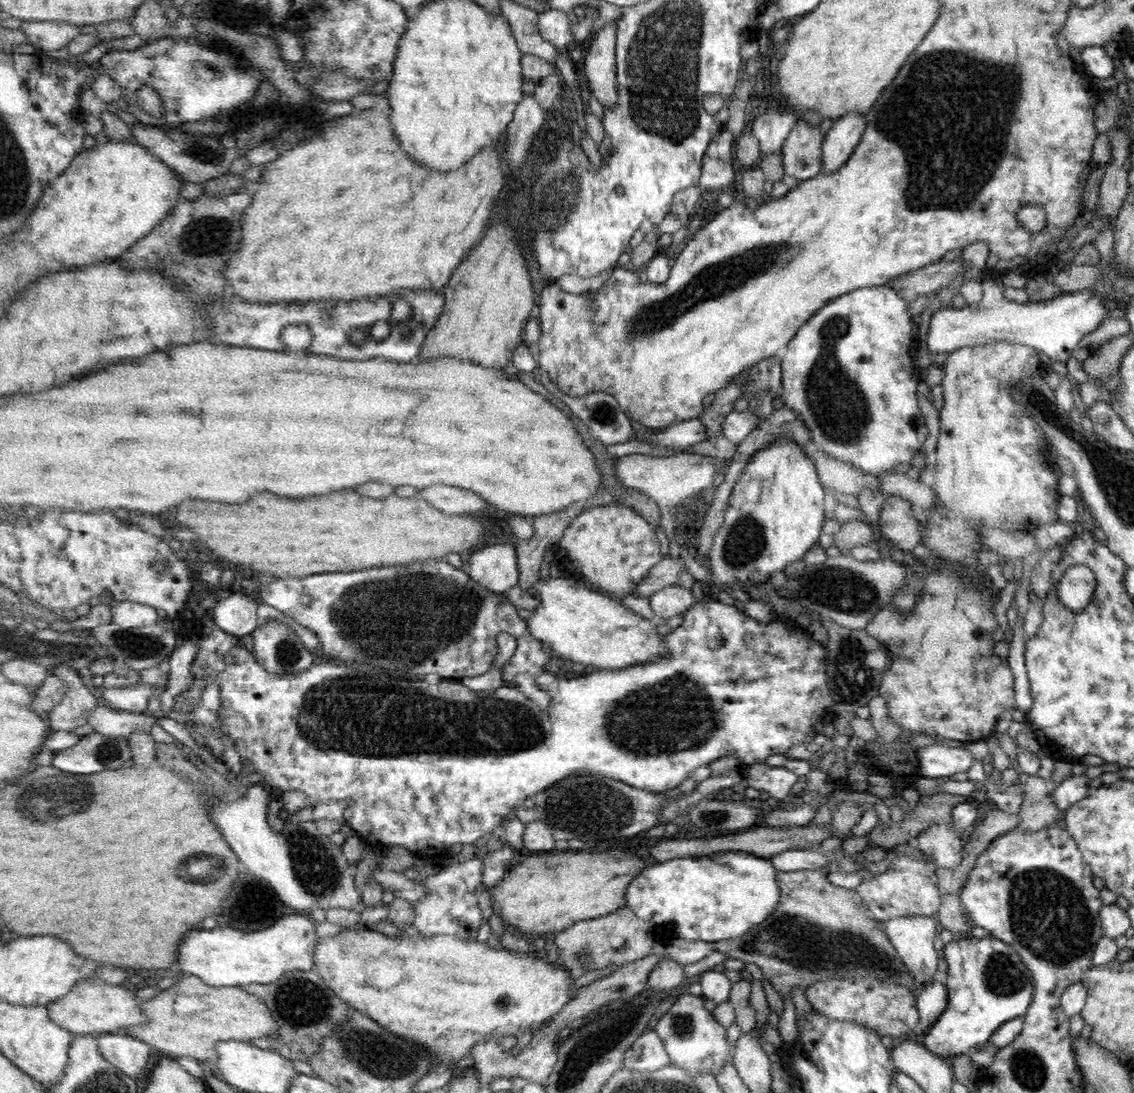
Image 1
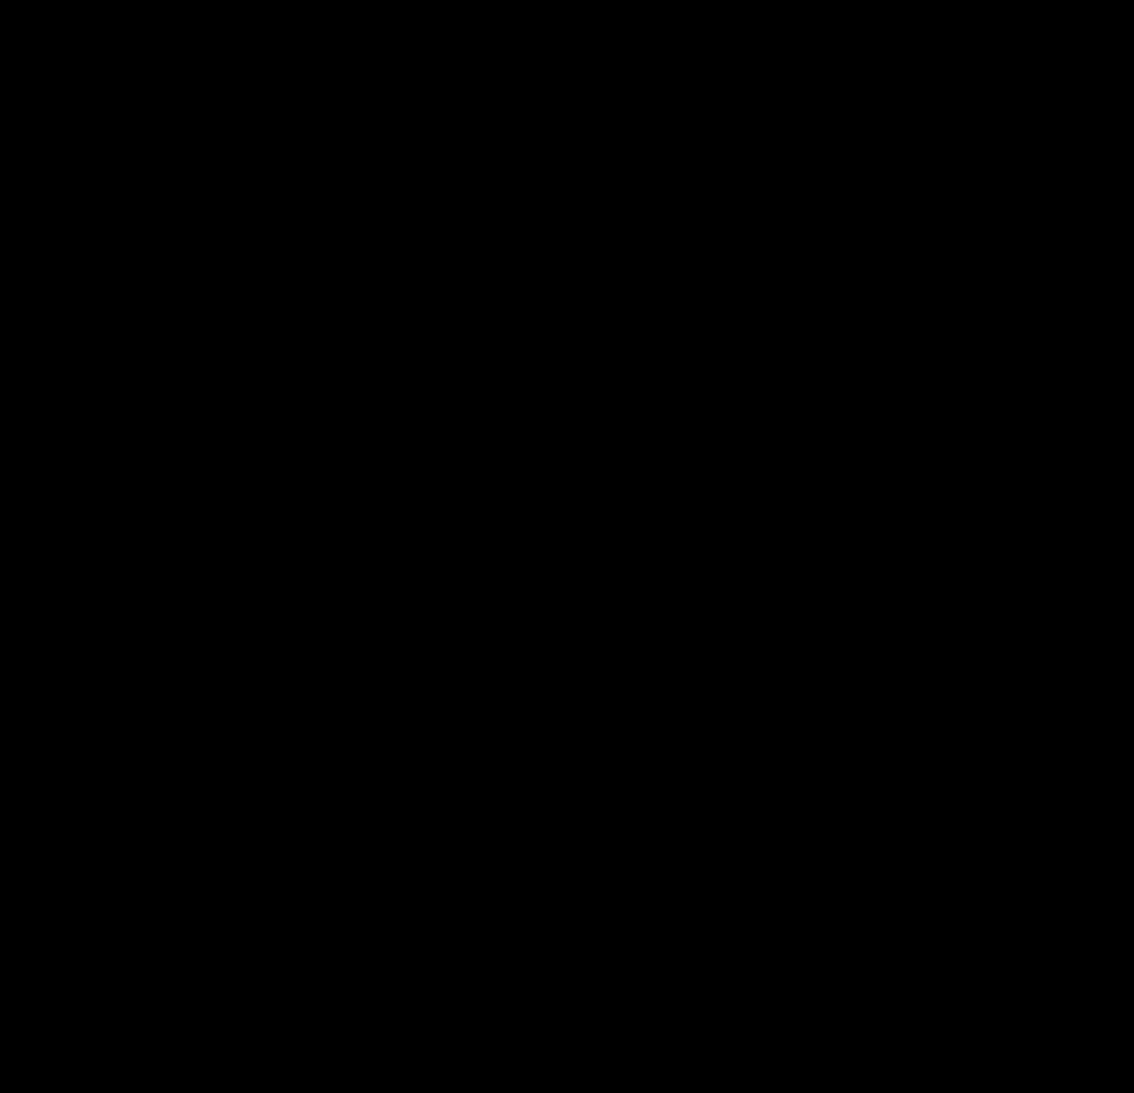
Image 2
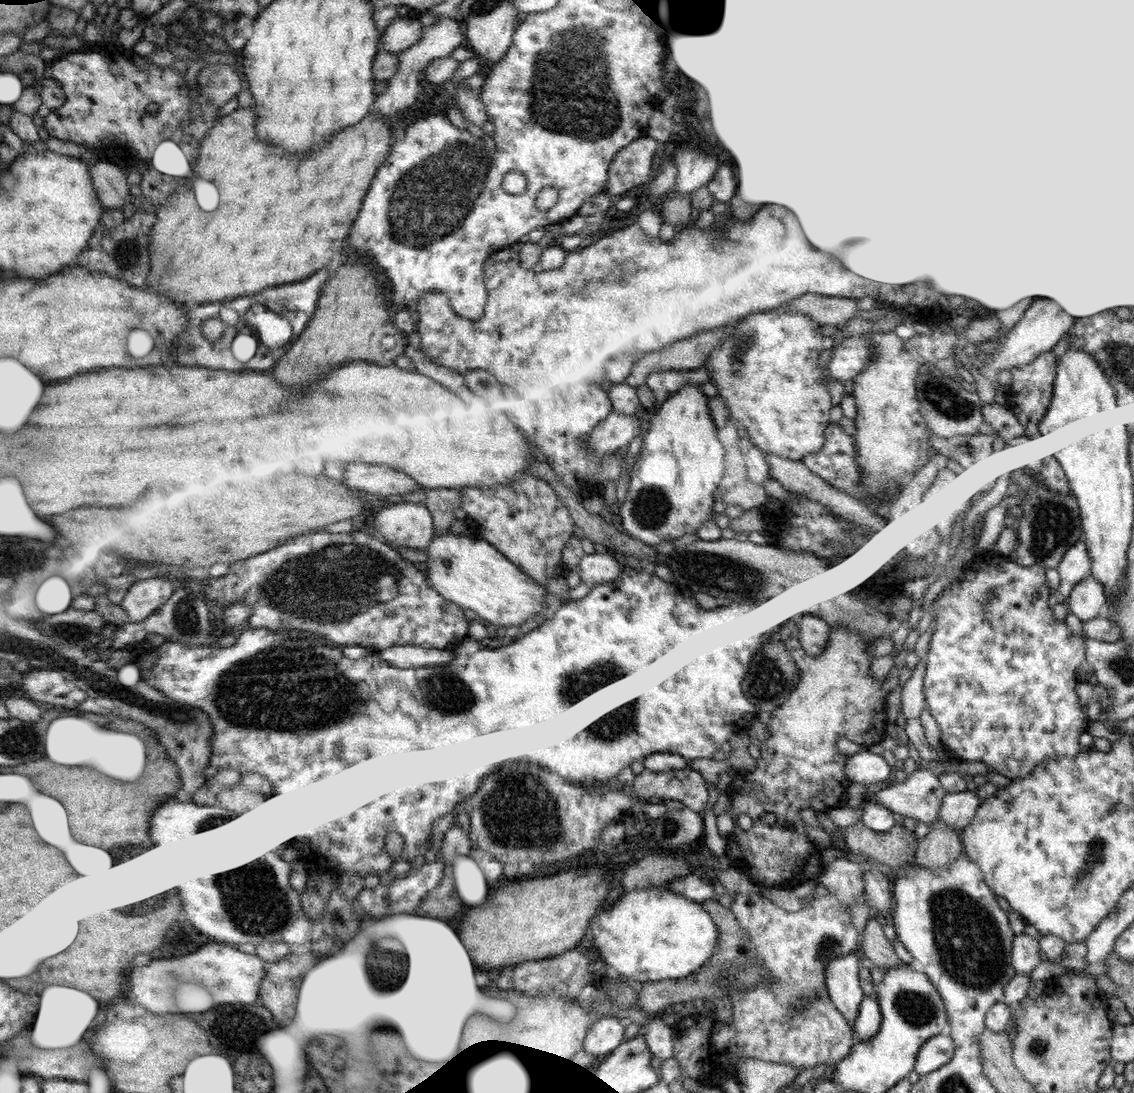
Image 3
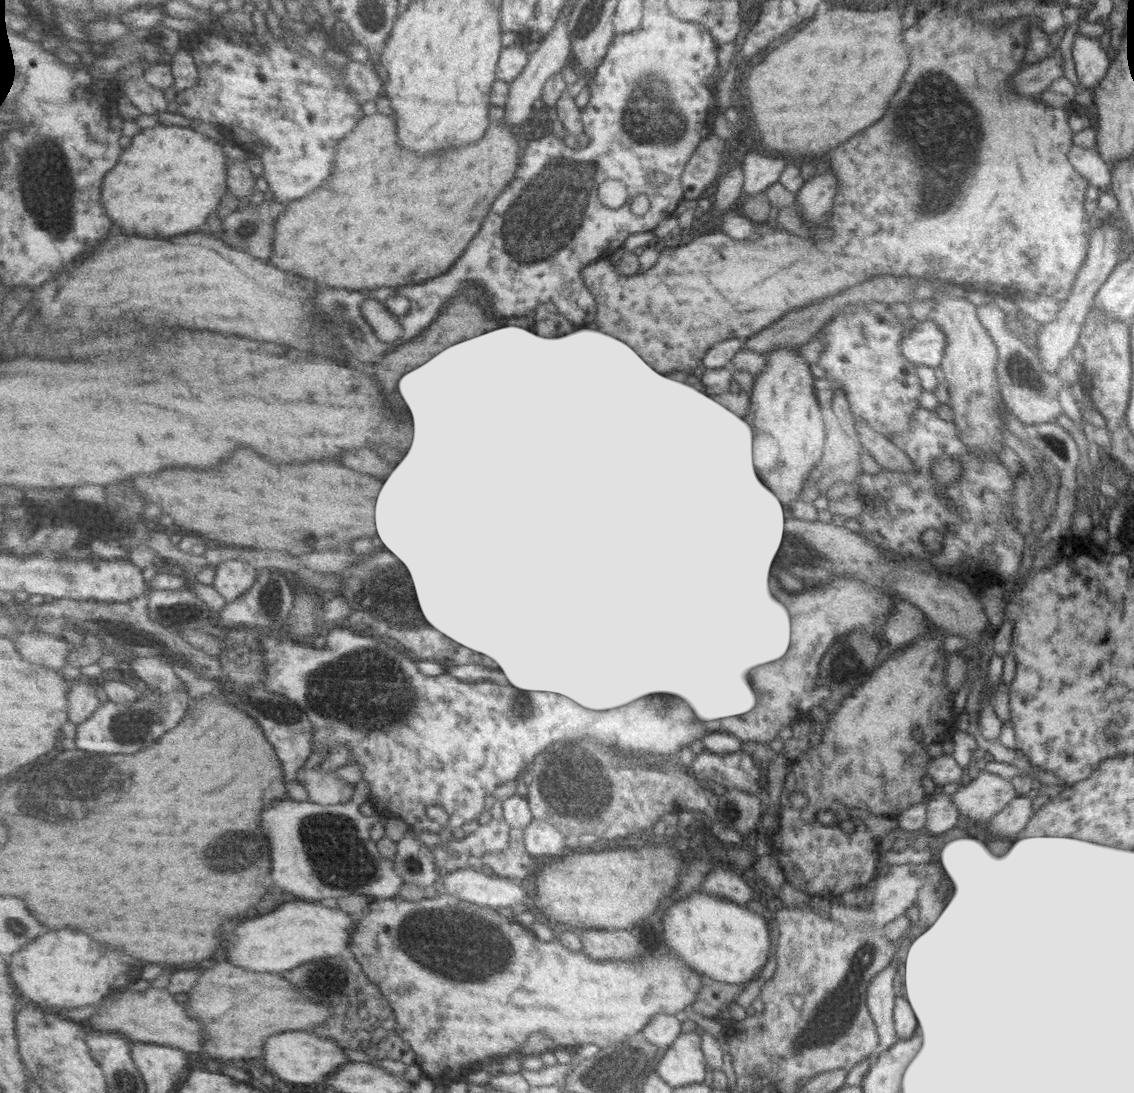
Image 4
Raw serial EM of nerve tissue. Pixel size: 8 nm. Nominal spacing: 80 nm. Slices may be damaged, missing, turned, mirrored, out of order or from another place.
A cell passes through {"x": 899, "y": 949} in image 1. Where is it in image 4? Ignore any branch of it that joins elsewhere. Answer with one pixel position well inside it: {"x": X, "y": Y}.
{"x": 880, "y": 995}

